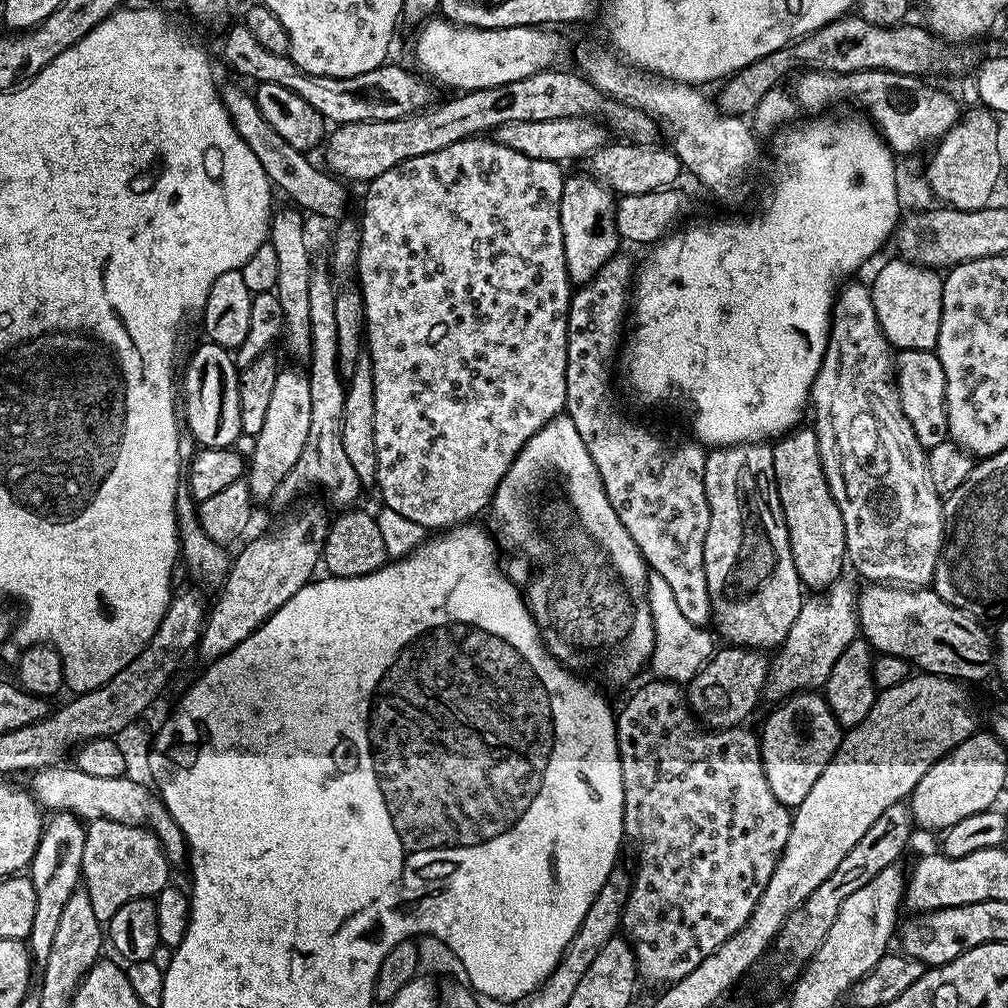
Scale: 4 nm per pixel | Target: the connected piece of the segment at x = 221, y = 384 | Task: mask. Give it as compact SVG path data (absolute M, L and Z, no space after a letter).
M203 341L202 344L198 345L196 349L192 352L192 357L188 360L188 365L184 368L184 410L182 406L182 416L188 419L188 428L192 433L190 433L191 439L195 441L200 448L232 448L236 443L236 439L241 439L242 433L240 431L240 411L238 410L238 382L240 377L238 375L238 369L233 356L233 353L229 349L223 348L220 345L216 345L210 341Z

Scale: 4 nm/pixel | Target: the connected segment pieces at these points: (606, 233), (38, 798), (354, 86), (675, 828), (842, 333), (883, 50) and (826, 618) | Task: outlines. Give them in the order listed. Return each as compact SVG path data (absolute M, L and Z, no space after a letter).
M569 175L559 199L559 222L562 227L563 249L566 253L568 279L579 286L592 280L610 257L621 251L622 241L616 229L616 201L611 188L593 176Z
M63 763L51 764L48 768L35 769L27 777L27 791L41 809L52 814L72 812L85 822L109 820L136 828L147 828L158 838L169 865L185 863L186 845L182 830L174 822L170 810L166 810L164 801L147 783L139 784L138 781L131 780L131 775L128 774L114 778L98 778L95 774L86 774L75 766L64 767Z
M243 26L232 28L225 34L220 56L238 75L245 76L251 82L282 86L285 90L298 94L302 102L314 106L314 110L318 110L325 121L336 126L350 122L402 120L406 116L415 116L417 112L425 111L433 103L432 88L428 85L431 83L415 71L407 72L393 62L350 78L312 76L309 72L301 72L291 56L279 56L266 50L258 42L258 38L254 38L254 34L250 34L250 30Z
M649 679L618 708L616 716L616 741L624 791L624 835L627 843L636 847L636 873L633 871L630 876L631 887L628 890L628 900L624 904L622 932L636 956L639 979L643 983L645 980L648 984L667 986L678 983L686 974L690 974L690 970L694 970L694 966L698 966L702 958L722 946L722 942L726 942L730 934L746 926L746 918L750 918L762 890L766 890L766 882L770 882L770 874L774 874L780 855L784 853L786 838L790 838L793 813L782 802L778 802L778 798L774 798L770 791L770 784L766 782L766 774L760 761L760 742L755 731L752 733L748 726L737 726L696 732L697 725L690 715L685 689L672 680Z
M852 282L845 283L843 287L836 293L835 300L832 301L832 322L828 325L828 345L824 351L824 357L822 358L822 364L818 370L818 374L814 378L812 383L812 395L810 397L811 407L816 407L816 421L814 421L814 427L816 430L816 437L818 438L818 454L822 458L822 470L826 474L826 482L830 486L830 494L834 494L834 502L838 502L838 510L842 514L842 526L846 526L846 560L849 565L852 564L856 567L856 572L860 576L865 576L865 581L875 582L877 584L895 584L901 588L922 588L931 585L932 575L936 569L936 562L940 557L940 547L944 544L944 505L942 503L942 497L939 492L936 491L934 482L930 482L930 472L928 470L928 453L924 447L916 440L914 430L910 426L910 422L906 418L906 414L902 410L900 405L900 393L896 390L896 382L894 379L894 348L888 343L882 330L879 328L878 316L875 314L874 302L872 301L872 294L867 283L864 284L851 284Z
M859 14L840 16L810 35L792 41L785 48L774 50L750 62L750 66L739 68L719 85L720 93L714 96L714 103L725 116L747 117L762 101L762 96L779 85L791 68L818 72L890 70L894 74L928 78L931 72L939 70L940 64L948 72L956 72L963 66L964 56L959 47L945 46L927 27L920 25L919 28L912 23L905 22L887 28L874 26L874 22L866 22Z
M839 578L823 594L816 594L813 600L805 599L798 613L798 618L786 635L784 643L771 657L768 670L768 682L764 685L764 696L779 702L794 692L806 692L809 690L823 689L824 684L830 678L830 670L834 670L834 662L838 662L842 650L850 646L850 642L857 639L858 625L856 623L856 597L858 595L857 585L852 585L846 578Z

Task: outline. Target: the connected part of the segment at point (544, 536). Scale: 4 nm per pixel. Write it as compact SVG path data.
M567 414L555 416L550 422L546 422L546 426L542 426L542 430L538 430L538 434L534 434L526 442L526 446L516 455L514 462L506 470L502 482L496 488L495 494L492 495L490 507L486 512L487 516L489 524L487 527L494 533L501 549L513 548L514 551L529 556L536 563L536 577L529 582L528 592L526 588L526 603L537 628L540 629L540 639L543 640L549 654L559 660L565 668L577 674L600 671L601 678L608 684L624 684L627 680L634 679L639 674L640 667L644 668L649 663L655 642L654 626L646 591L650 569L645 564L638 546L634 546L634 538L630 538L630 534L626 534L626 526L622 526L622 522L606 494L602 478L594 466L594 458L590 458L590 450L586 450L586 442L582 442L574 422Z

